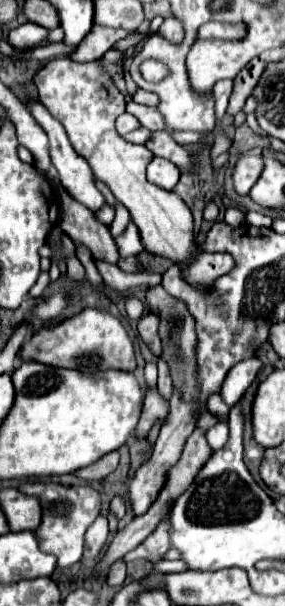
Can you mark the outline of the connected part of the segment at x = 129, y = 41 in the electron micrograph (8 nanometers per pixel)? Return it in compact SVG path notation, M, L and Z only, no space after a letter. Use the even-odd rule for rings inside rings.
M137 31L119 40L119 42L115 43L114 47L117 49L128 49L129 47L135 47L144 37L144 33Z

